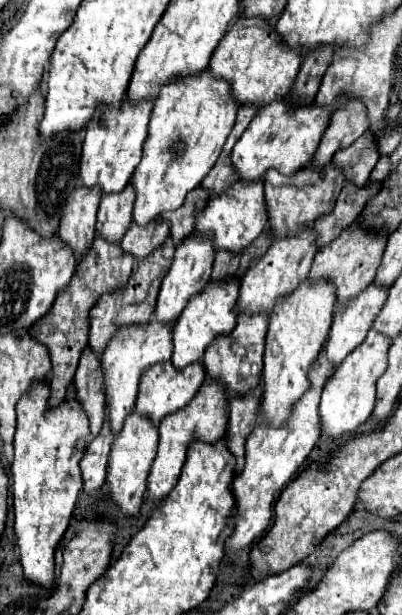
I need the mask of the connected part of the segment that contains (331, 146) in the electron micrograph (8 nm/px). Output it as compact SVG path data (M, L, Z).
M350 101L342 111L334 111L328 129L310 161L312 167L324 167L332 161L332 155L344 145L354 143L366 131L366 107L360 101Z

